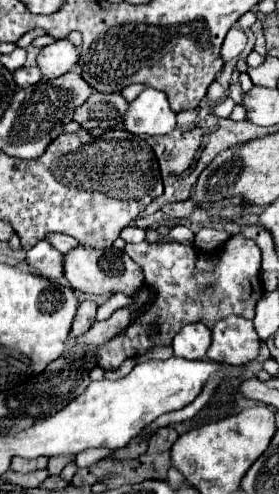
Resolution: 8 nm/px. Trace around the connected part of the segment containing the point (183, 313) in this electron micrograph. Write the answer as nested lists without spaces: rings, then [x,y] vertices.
[[[233,235],[223,245],[219,253],[219,263],[215,271],[209,273],[197,273],[195,261],[197,261],[197,249],[185,247],[177,243],[165,243],[165,245],[125,245],[125,253],[143,269],[147,285],[151,285],[157,291],[157,299],[153,305],[139,315],[125,333],[113,337],[107,345],[97,347],[97,361],[105,371],[117,369],[125,359],[137,357],[153,349],[161,343],[171,343],[175,333],[183,327],[183,323],[191,321],[203,321],[207,327],[213,327],[217,321],[239,315],[243,319],[253,319],[253,309],[263,295],[261,287],[261,249],[253,239],[247,239],[243,235]]]

